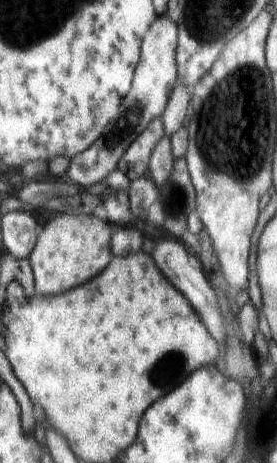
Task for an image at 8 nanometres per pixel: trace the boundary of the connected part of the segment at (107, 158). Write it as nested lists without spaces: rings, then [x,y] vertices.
[[[159,16],[151,25],[151,33],[147,33],[147,41],[143,41],[143,65],[139,65],[139,73],[135,73],[135,89],[127,93],[125,117],[111,121],[111,129],[107,129],[107,133],[99,137],[97,145],[92,145],[91,149],[86,149],[85,152],[73,157],[68,174],[74,183],[89,186],[99,185],[99,181],[107,181],[107,177],[111,177],[111,171],[118,168],[123,154],[146,125],[162,116],[178,79],[177,46],[176,23],[170,17]]]

